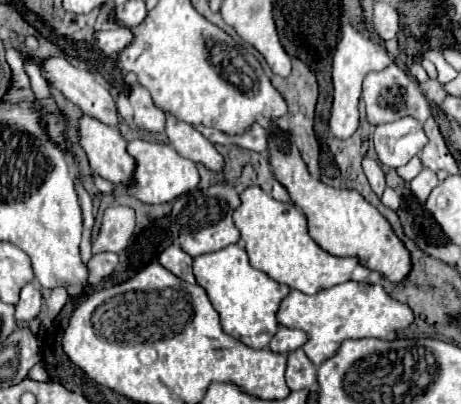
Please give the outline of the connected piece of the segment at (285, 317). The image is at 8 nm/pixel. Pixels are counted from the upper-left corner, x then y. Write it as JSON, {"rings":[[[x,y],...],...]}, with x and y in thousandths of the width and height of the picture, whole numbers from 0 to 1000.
{"rings":[[[744,698],[679,733],[631,718],[601,772],[601,797],[610,807],[649,812],[670,827],[670,842],[657,851],[657,871],[683,906],[692,906],[709,881],[722,881],[744,842],[844,837],[866,812],[887,807],[892,792],[896,772],[887,757],[852,743],[826,708],[805,708],[792,698]]]}

